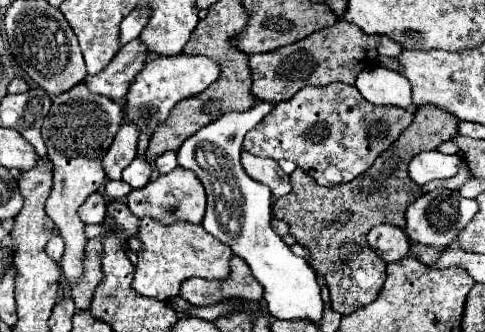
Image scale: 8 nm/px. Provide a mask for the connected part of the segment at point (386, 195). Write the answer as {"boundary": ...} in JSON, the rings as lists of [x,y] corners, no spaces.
{"boundary":[[[421,105],[415,111],[413,123],[397,137],[397,141],[387,151],[383,151],[375,159],[373,167],[369,171],[365,171],[363,175],[359,175],[357,179],[335,185],[335,187],[321,187],[303,169],[295,169],[291,173],[293,191],[281,199],[275,199],[273,215],[277,219],[283,219],[289,225],[289,235],[293,235],[295,241],[309,251],[307,263],[315,269],[315,273],[323,275],[323,279],[329,287],[331,307],[337,313],[351,315],[355,309],[365,307],[377,299],[377,295],[385,283],[387,263],[367,245],[367,233],[371,227],[381,225],[381,223],[391,223],[397,227],[405,225],[405,209],[409,207],[409,203],[413,203],[421,195],[421,187],[417,183],[413,183],[413,179],[409,179],[409,173],[407,173],[407,165],[409,165],[411,157],[425,149],[437,149],[439,143],[451,139],[457,133],[457,123],[459,123],[457,117],[453,117],[451,113],[445,113],[445,109],[439,109],[437,105]]]}

